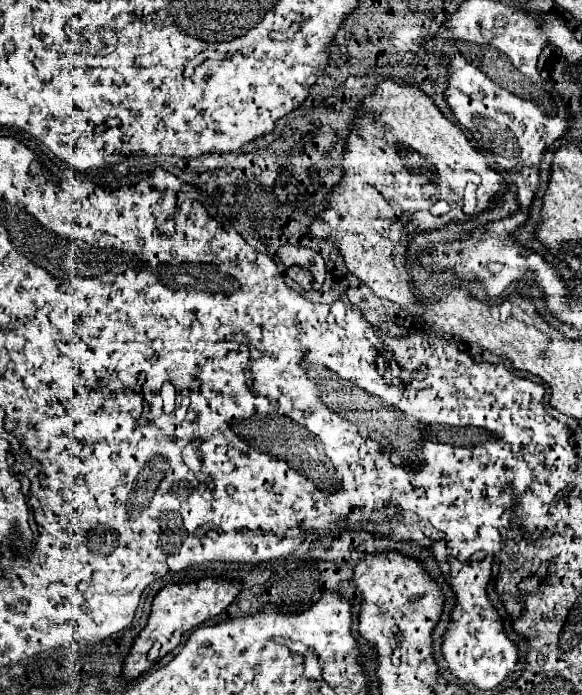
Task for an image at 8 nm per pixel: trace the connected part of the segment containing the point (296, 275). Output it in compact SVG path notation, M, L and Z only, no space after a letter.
M291 266L291 268L287 268L287 276L289 278L293 278L301 288L305 288L307 292L311 290L311 274L305 270L305 268L301 268L301 266Z

